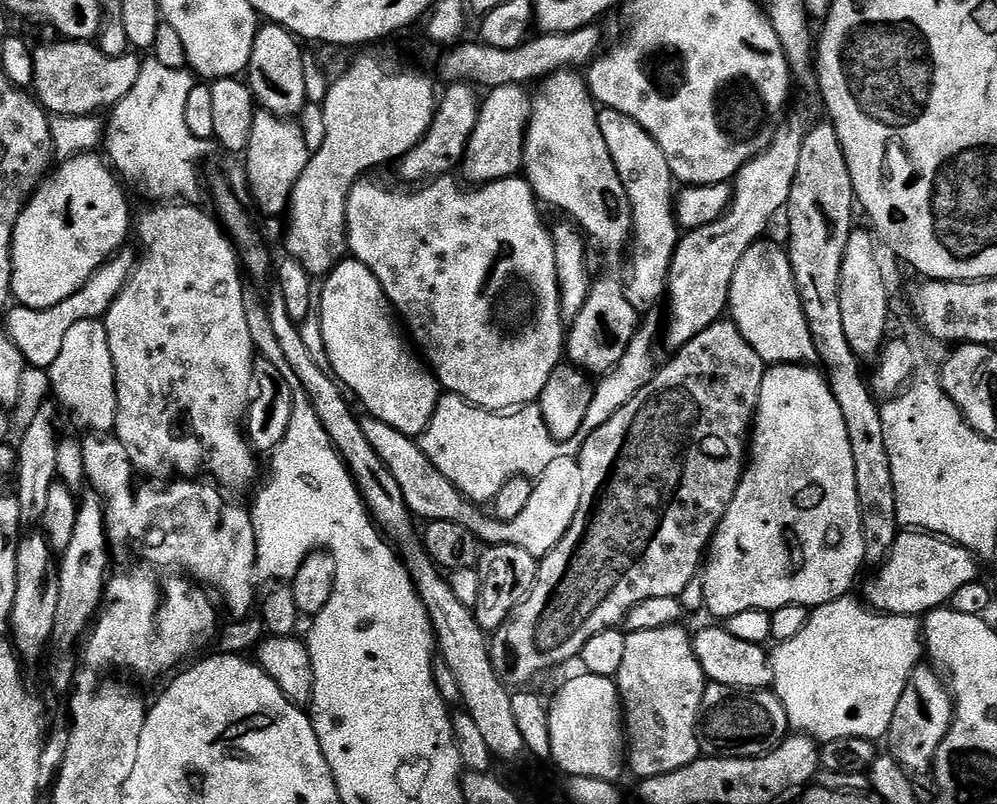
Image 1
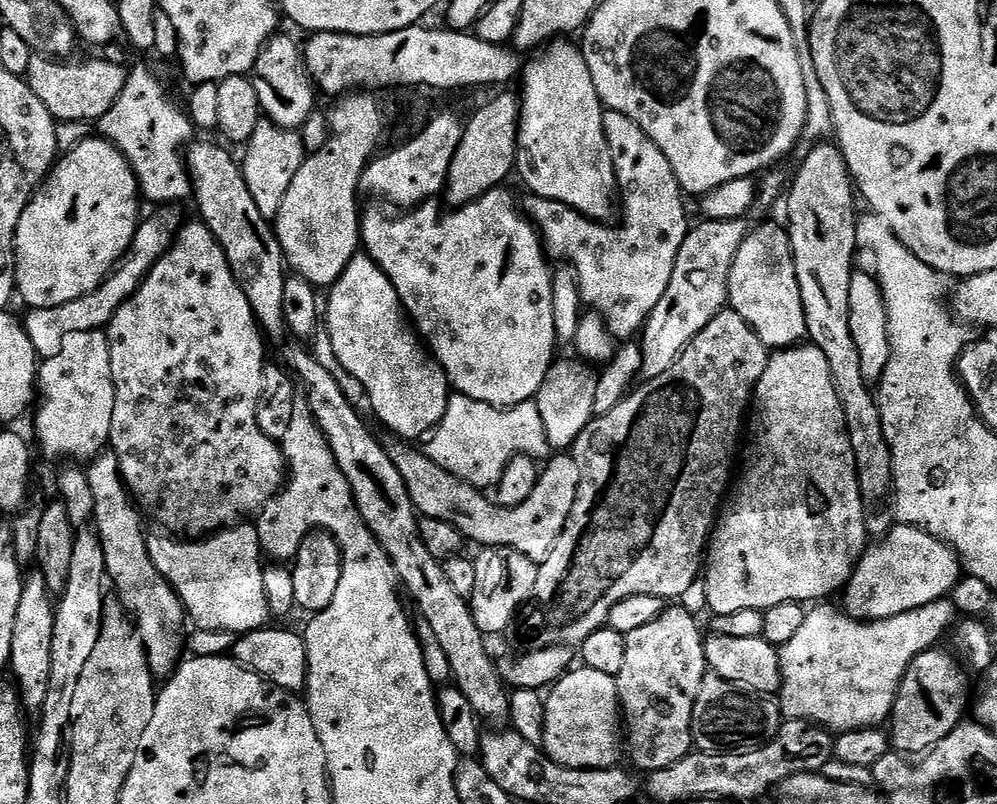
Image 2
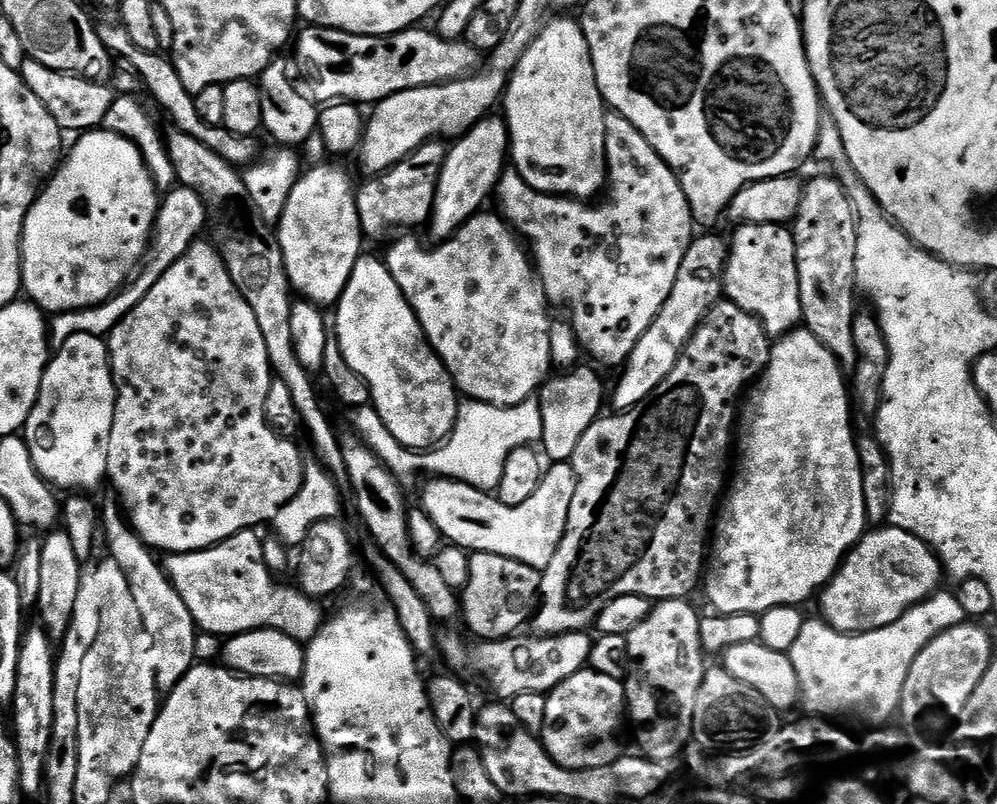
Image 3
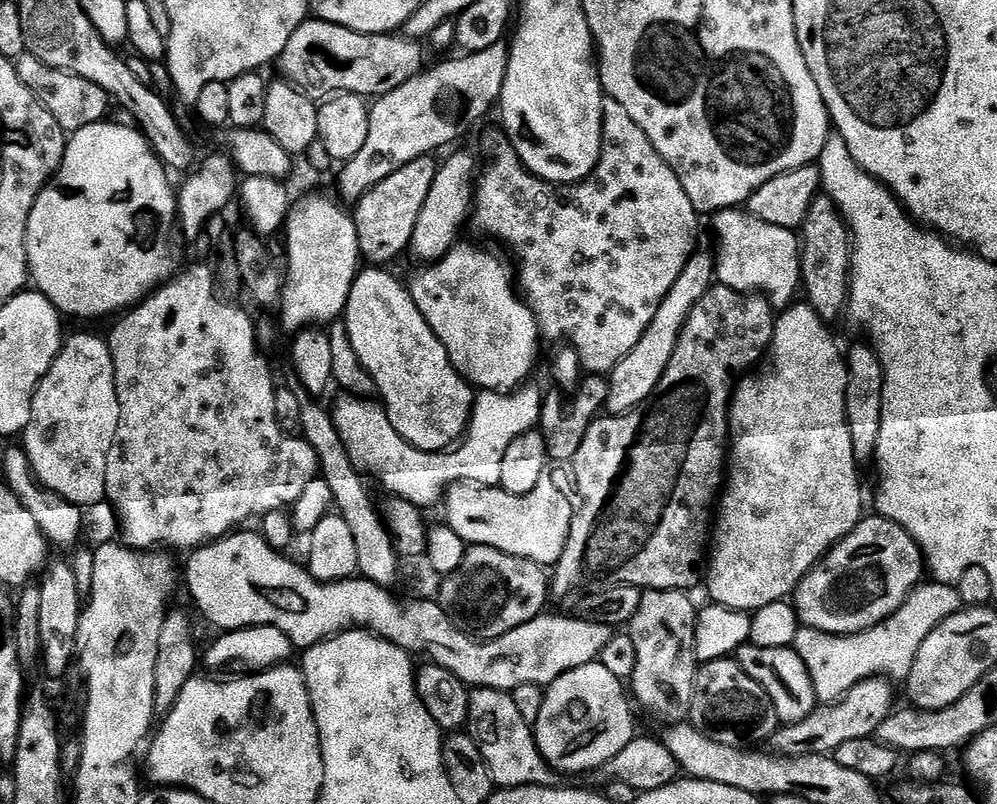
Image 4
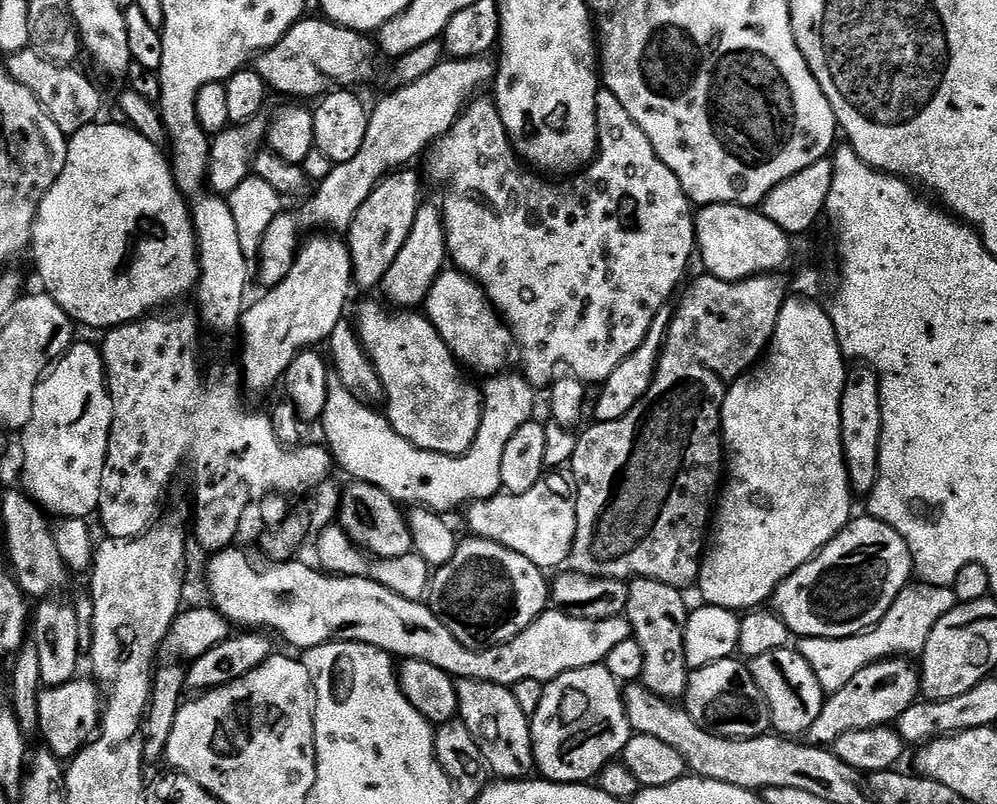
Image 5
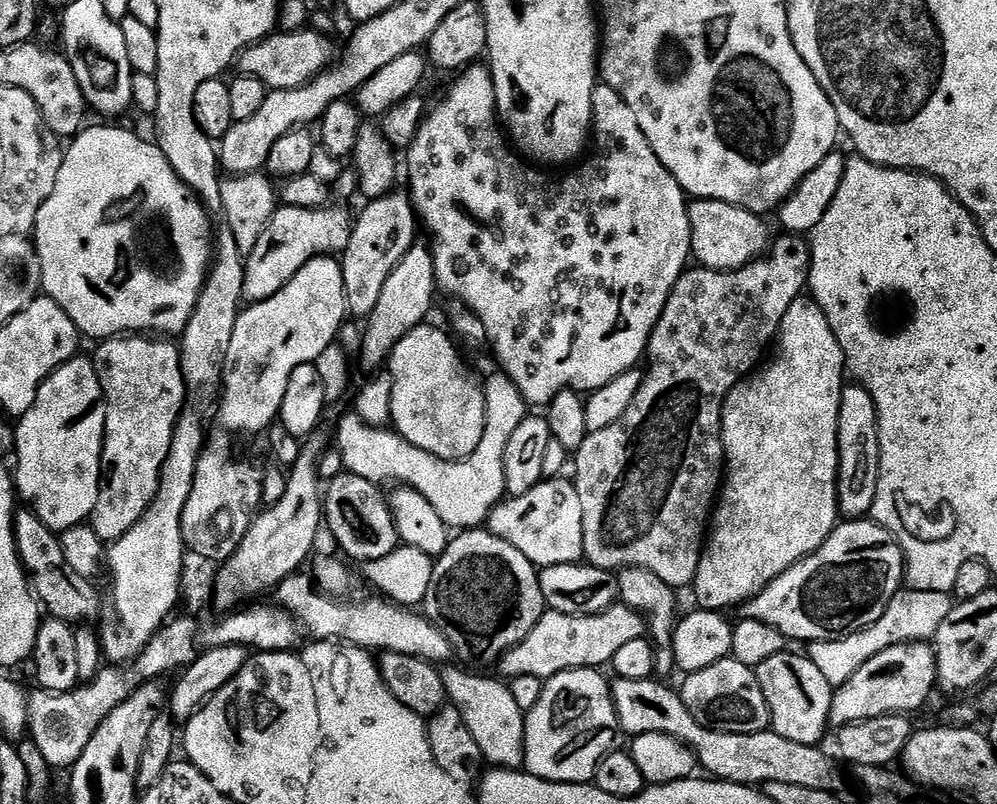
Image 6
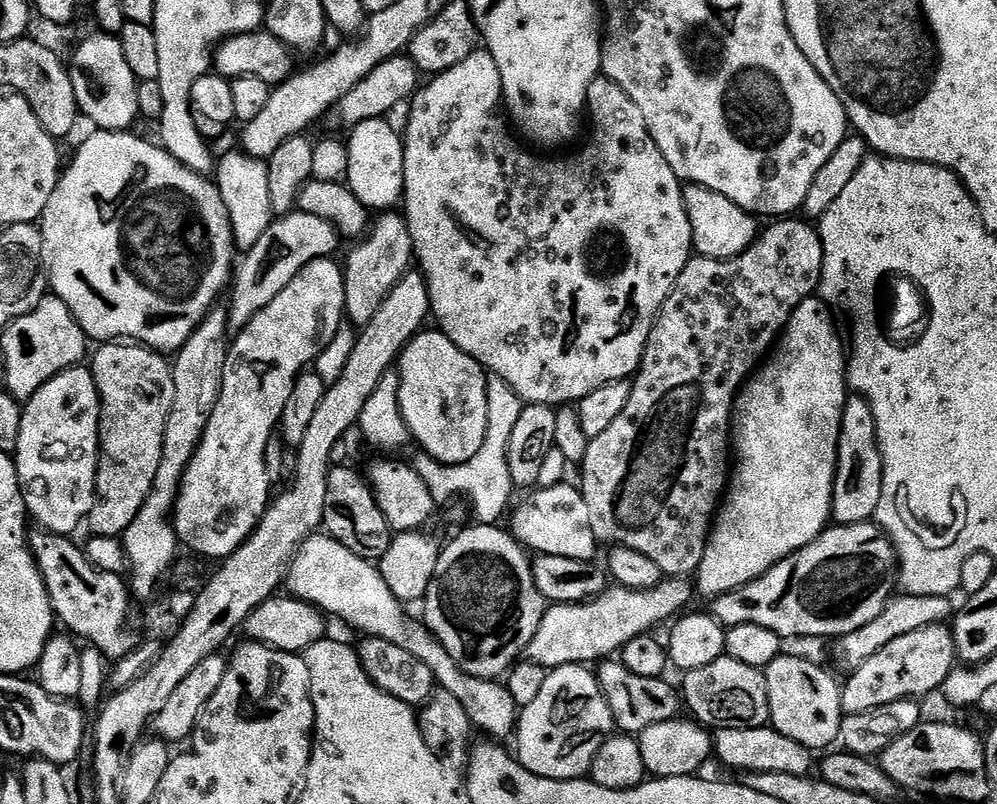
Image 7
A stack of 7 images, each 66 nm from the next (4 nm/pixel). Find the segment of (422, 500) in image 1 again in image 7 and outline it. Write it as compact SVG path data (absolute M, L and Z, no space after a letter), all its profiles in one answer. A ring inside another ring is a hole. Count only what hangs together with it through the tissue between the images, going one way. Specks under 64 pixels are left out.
M575 483L555 484L525 496L528 497L520 505L515 505L516 513L514 508L510 525L512 535L525 549L542 556L574 558L589 562L597 559L598 541L594 538L594 530L590 526L590 510L586 510L584 495Z

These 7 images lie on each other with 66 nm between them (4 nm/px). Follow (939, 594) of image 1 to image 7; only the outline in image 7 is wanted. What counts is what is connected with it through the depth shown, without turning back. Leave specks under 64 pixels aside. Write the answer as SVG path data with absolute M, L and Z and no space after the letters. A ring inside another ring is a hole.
M875 523L836 524L824 529L817 540L802 546L802 550L791 552L769 572L754 582L733 592L727 592L711 601L711 615L723 624L725 629L743 624L766 626L781 638L788 636L833 636L839 638L862 630L866 622L874 622L884 613L884 608L894 595L898 584L898 561L892 541L884 535Z

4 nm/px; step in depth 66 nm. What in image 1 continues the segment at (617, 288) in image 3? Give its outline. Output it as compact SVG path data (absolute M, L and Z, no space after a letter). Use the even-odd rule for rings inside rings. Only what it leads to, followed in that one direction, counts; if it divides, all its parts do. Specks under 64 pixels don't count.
M601 107L598 112L598 126L604 130L606 146L612 148L614 166L622 178L628 201L632 207L632 239L630 241L632 269L629 270L628 276L626 275L626 291L629 302L640 310L643 309L643 304L652 304L659 296L661 299L665 295L668 286L668 271L672 265L676 247L680 245L682 229L676 222L674 191L672 192L674 177L666 162L666 154L662 154L658 142L654 142L654 138L634 118L613 108Z

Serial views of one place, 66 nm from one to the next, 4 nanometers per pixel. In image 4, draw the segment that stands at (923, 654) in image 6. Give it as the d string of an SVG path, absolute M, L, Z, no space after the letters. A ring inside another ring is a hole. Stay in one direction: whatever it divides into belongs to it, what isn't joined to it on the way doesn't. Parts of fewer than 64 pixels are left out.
M884 678L863 680L840 700L815 708L802 722L777 727L770 741L771 751L777 756L827 756L834 754L842 742L875 737L880 723L894 711L892 688L888 684L891 683Z

